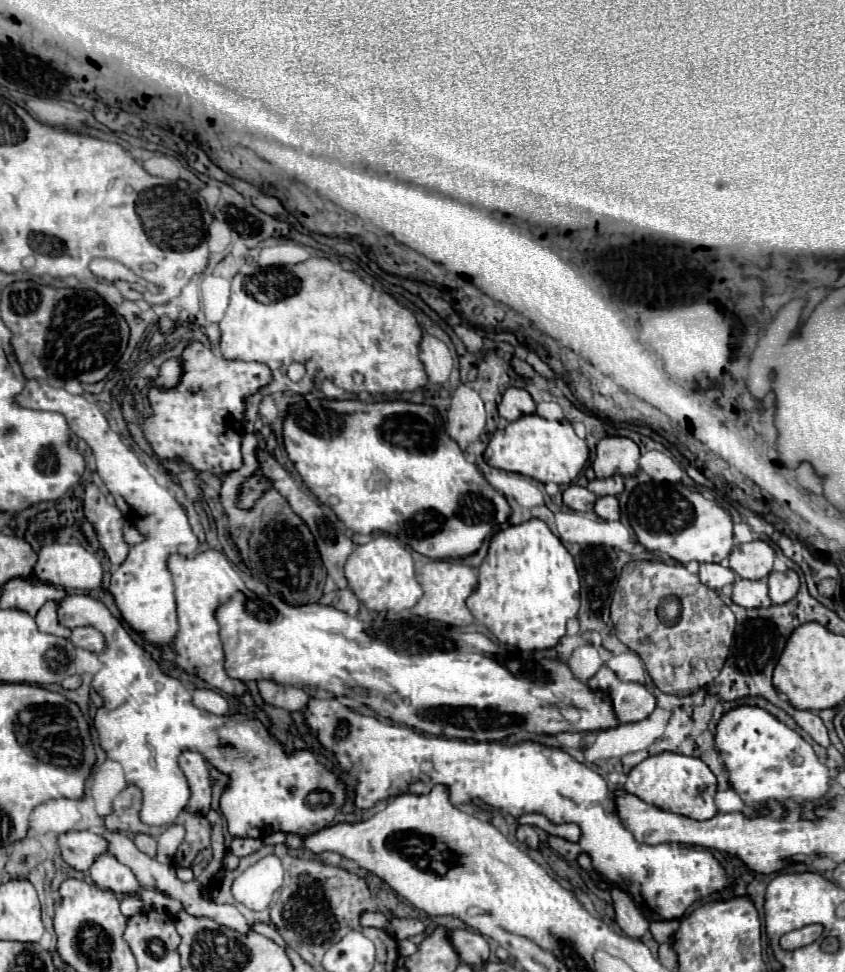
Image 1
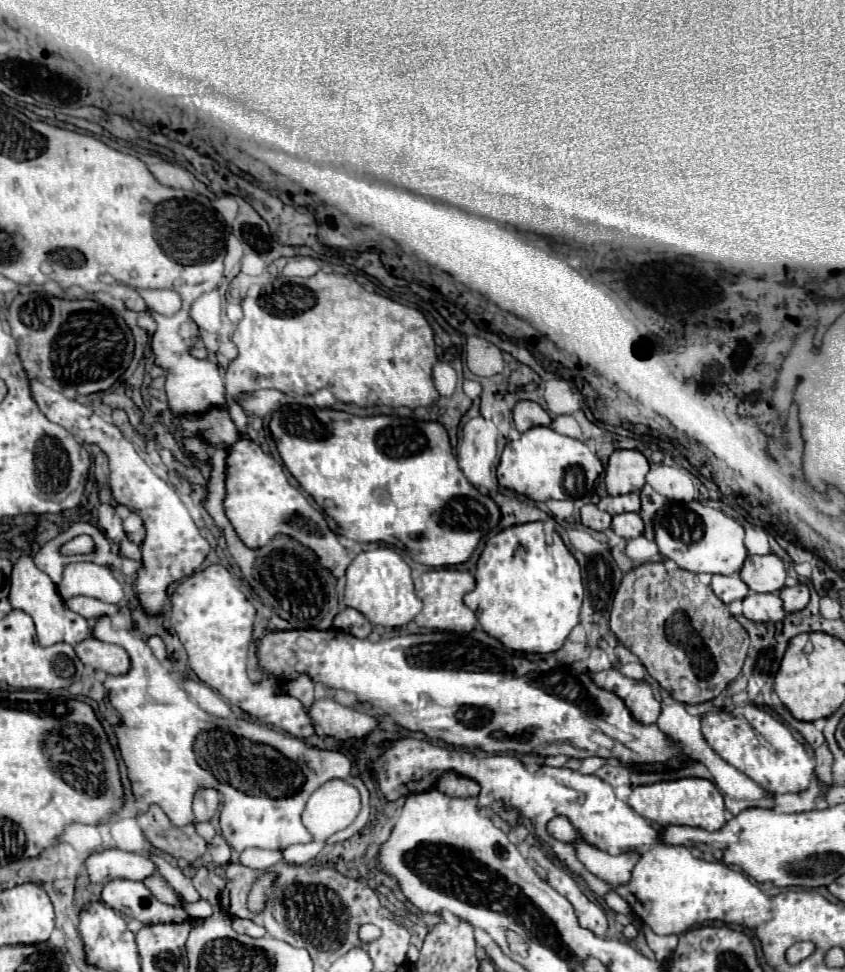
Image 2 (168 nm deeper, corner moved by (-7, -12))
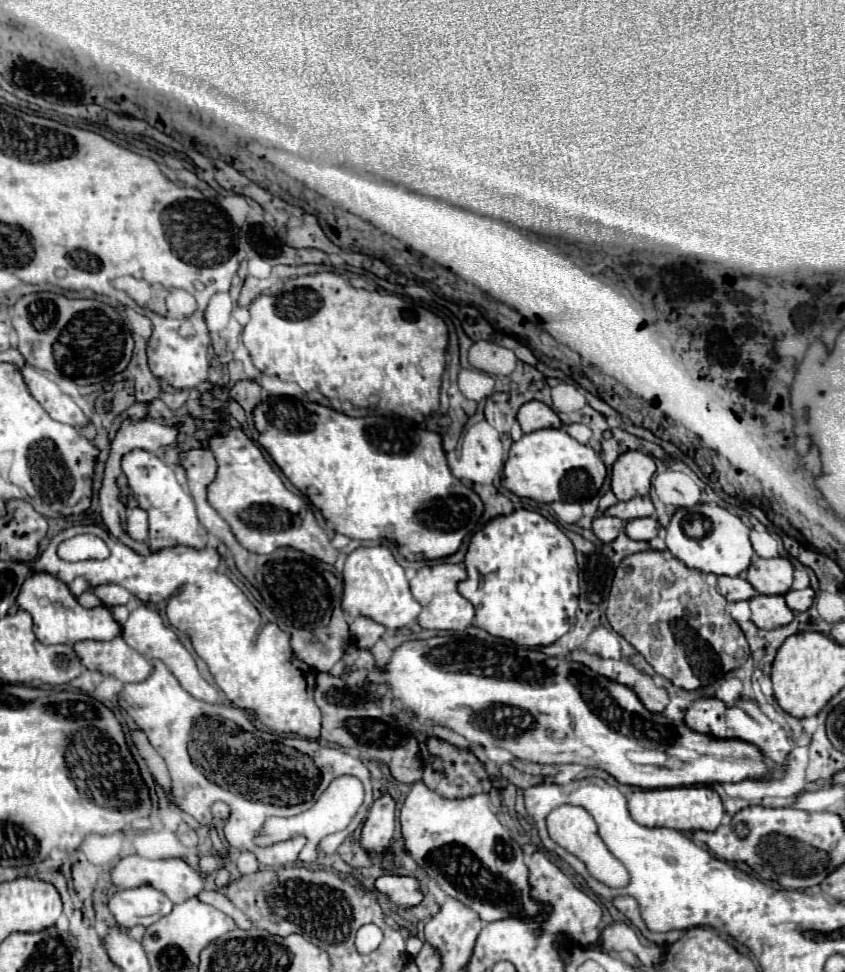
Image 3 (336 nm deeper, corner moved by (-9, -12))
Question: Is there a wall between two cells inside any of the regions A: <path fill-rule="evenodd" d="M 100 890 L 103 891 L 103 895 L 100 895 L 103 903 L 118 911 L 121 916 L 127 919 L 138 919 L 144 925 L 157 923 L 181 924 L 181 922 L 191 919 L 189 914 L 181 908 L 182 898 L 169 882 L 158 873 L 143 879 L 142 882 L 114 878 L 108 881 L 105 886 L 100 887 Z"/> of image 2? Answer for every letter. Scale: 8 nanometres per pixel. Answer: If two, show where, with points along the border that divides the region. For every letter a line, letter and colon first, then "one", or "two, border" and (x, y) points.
A: two, border (143, 882), (144, 886), (154, 897), (171, 906), (180, 908)

